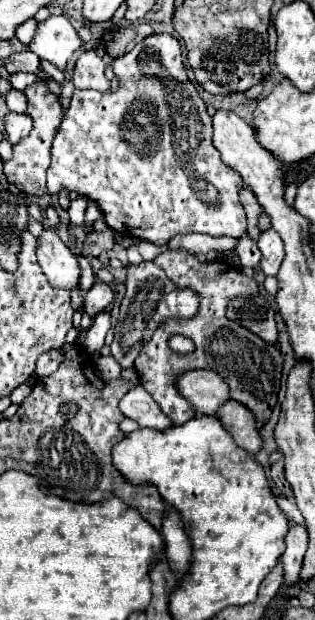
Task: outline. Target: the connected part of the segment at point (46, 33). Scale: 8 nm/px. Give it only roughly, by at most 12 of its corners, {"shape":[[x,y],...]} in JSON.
{"shape":[[66,16],[38,22],[28,48],[64,70],[82,46]]}

